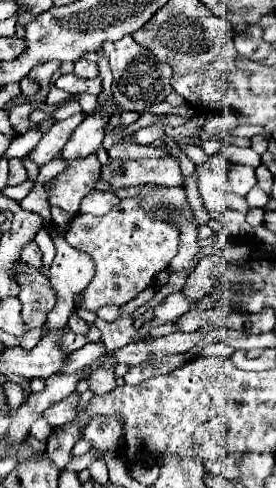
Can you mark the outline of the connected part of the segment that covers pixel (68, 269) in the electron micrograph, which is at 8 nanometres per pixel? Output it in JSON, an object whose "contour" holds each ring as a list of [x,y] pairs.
{"contour":[[[57,231],[50,233],[56,256],[51,264],[51,286],[56,295],[56,304],[47,314],[49,332],[59,326],[67,326],[67,318],[72,314],[74,296],[81,294],[93,278],[93,260],[87,254],[81,254],[63,239]]]}

